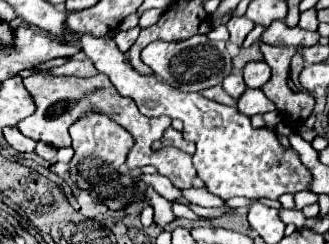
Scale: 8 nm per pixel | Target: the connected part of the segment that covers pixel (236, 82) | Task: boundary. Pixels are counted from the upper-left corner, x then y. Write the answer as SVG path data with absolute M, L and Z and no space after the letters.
M231 72L231 74L223 80L223 88L225 88L225 92L227 92L229 96L239 98L239 96L247 90L247 84L245 84L245 80L243 80L243 76L241 76L241 74Z

